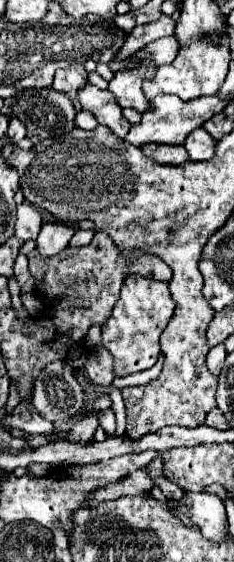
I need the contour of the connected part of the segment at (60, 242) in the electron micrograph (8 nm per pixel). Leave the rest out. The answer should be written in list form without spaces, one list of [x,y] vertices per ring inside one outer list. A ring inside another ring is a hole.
[[[43,223],[41,231],[39,231],[39,237],[37,237],[37,251],[45,257],[59,255],[67,247],[73,233],[75,233],[75,229],[71,225]]]

